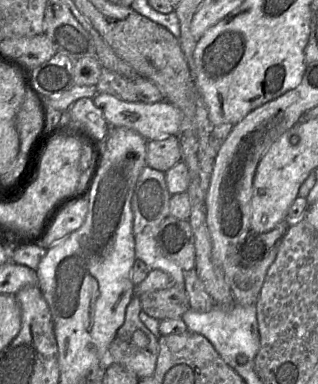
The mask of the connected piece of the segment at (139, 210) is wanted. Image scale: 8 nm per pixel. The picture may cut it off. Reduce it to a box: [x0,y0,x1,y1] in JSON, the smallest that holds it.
[132,166,185,286]

